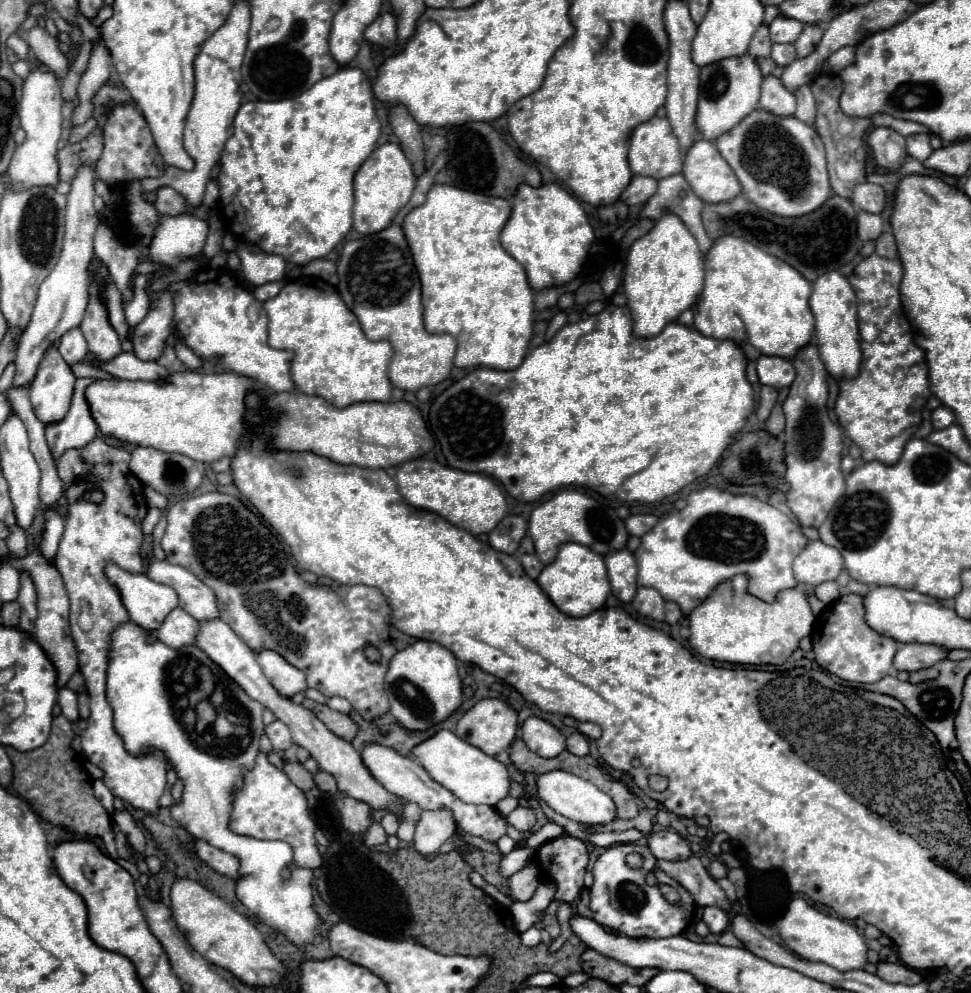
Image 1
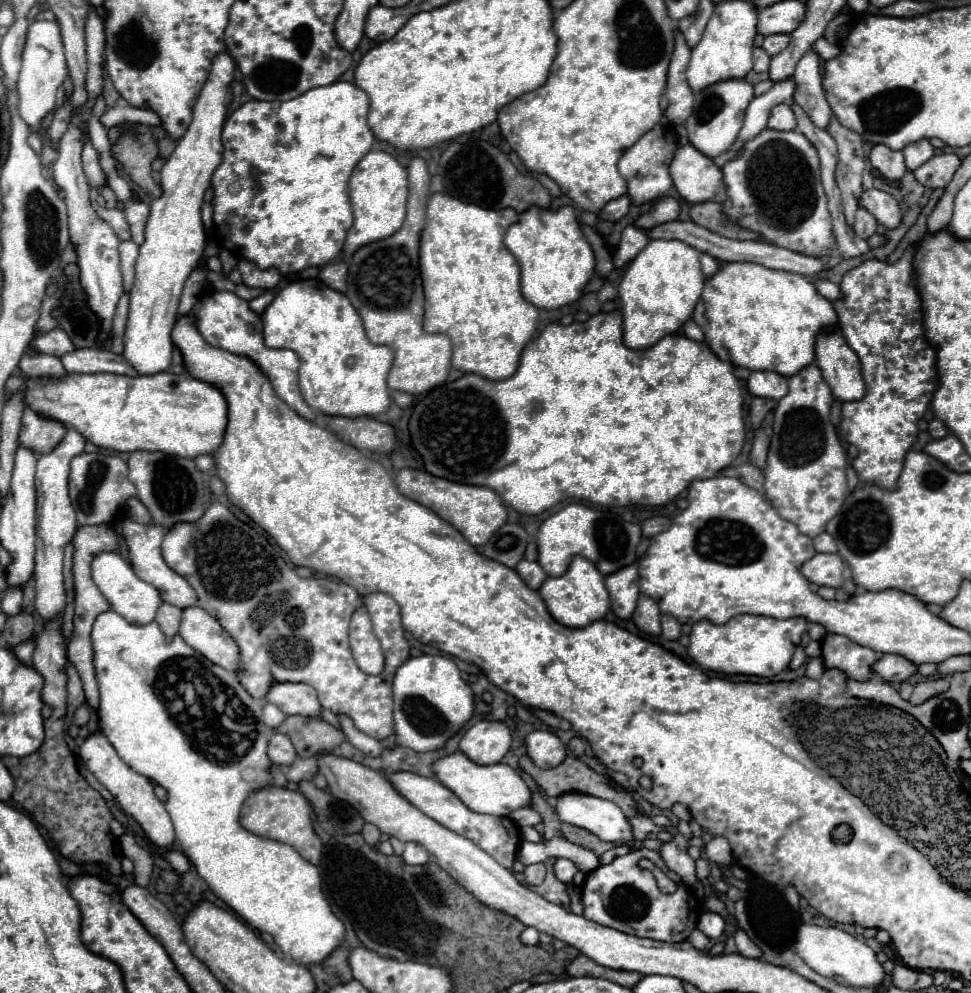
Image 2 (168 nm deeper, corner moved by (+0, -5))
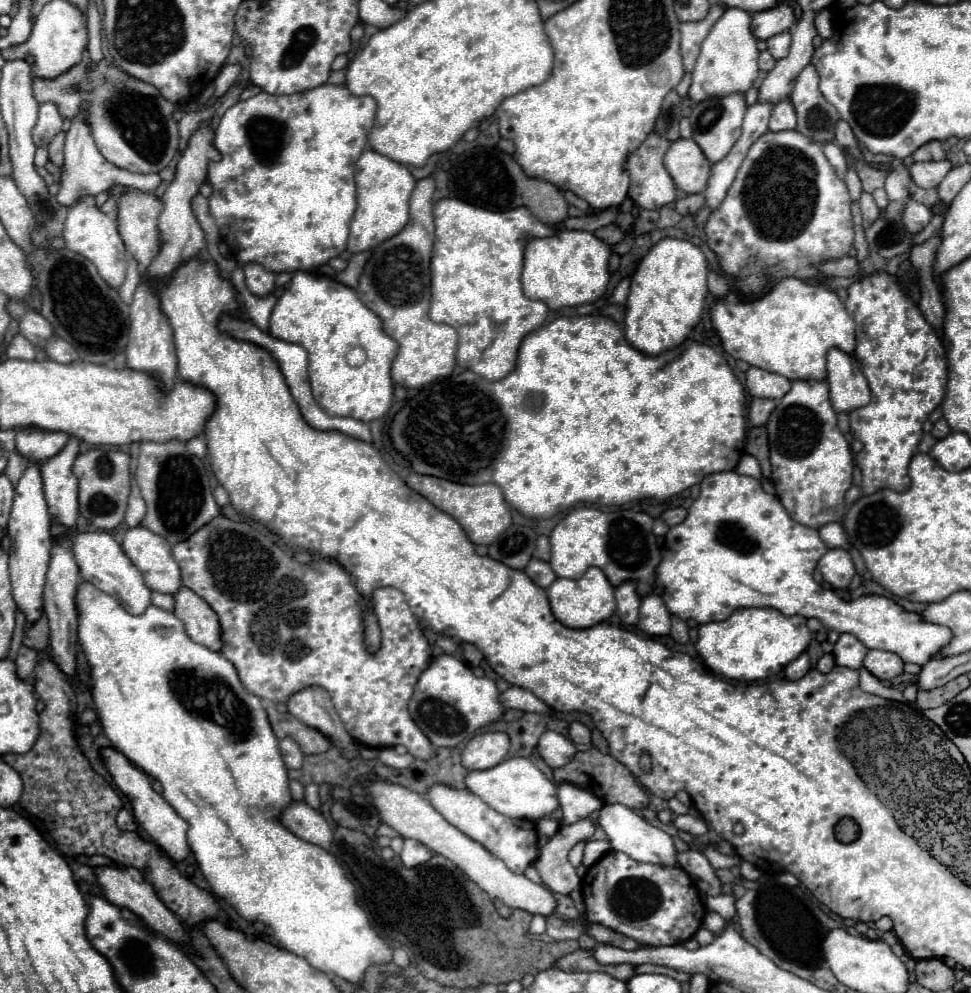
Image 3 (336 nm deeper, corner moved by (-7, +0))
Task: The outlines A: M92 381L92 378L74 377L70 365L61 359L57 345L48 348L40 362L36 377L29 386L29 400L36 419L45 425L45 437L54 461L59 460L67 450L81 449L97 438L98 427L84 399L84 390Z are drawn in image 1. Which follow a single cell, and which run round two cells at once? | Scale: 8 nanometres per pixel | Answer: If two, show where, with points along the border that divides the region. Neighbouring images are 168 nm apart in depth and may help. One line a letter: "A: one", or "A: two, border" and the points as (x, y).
A: two, border (77, 379), (73, 385), (73, 400), (65, 416), (58, 421), (45, 425)

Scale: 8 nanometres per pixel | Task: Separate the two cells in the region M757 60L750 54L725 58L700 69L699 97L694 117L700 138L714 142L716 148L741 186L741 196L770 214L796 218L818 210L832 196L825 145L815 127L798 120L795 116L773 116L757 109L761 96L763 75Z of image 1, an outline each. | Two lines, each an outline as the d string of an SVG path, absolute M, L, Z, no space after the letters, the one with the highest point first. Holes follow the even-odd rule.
M745 54L725 58L700 69L699 97L694 125L701 139L709 142L720 139L720 136L732 131L732 128L757 109L763 82L763 75L758 65L755 58Z
M756 109L714 143L740 182L741 196L770 214L802 217L832 196L825 145L815 127L795 116L773 116Z

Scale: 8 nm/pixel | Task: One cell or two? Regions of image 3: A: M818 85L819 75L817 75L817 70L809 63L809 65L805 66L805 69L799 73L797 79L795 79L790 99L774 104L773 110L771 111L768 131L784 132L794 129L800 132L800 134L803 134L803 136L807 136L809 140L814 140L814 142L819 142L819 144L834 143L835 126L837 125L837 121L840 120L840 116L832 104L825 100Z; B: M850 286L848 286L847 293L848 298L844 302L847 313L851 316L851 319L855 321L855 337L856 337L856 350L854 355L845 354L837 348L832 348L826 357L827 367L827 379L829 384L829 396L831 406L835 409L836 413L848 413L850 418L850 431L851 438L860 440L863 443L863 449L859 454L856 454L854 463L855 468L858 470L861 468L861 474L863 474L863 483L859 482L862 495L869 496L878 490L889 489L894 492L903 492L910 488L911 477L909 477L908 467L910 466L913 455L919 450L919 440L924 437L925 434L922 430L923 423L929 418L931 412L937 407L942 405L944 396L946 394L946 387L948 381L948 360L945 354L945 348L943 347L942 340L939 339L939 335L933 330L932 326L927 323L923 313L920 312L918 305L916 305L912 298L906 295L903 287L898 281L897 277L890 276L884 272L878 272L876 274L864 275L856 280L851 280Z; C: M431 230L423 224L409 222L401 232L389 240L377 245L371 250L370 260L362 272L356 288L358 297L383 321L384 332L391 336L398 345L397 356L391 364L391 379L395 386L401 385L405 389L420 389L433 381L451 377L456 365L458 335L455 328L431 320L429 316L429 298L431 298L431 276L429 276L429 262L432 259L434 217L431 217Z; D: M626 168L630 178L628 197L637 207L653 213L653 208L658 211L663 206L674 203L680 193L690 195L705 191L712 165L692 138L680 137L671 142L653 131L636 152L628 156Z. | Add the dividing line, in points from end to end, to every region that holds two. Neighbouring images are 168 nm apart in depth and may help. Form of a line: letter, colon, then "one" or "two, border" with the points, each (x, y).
A: two, border (790, 99), (789, 101), (793, 106), (796, 118), (794, 128)
B: two, border (854, 355), (860, 371), (868, 384), (870, 399), (866, 404), (856, 407), (848, 413)
C: one
D: two, border (671, 142), (664, 152), (662, 163), (679, 193)

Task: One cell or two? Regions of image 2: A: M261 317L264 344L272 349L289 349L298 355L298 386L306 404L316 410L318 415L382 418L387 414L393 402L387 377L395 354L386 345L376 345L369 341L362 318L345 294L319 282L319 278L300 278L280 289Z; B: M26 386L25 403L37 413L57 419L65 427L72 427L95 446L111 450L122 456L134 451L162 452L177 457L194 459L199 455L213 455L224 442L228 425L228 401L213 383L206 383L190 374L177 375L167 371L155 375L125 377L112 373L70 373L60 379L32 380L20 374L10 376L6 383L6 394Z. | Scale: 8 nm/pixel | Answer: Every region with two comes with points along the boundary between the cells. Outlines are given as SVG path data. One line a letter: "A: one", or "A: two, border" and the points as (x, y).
A: one
B: one

